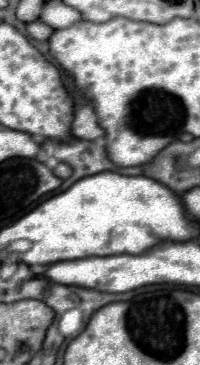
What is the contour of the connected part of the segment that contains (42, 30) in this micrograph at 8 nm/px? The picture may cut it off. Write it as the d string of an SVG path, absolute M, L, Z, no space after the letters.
M34 20L34 22L26 24L26 32L34 40L48 40L54 34L54 28L44 24L44 22L40 22L40 20Z

